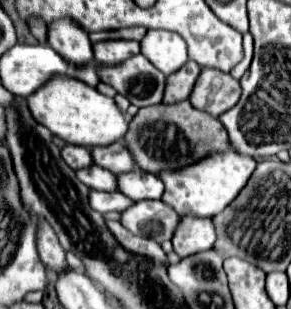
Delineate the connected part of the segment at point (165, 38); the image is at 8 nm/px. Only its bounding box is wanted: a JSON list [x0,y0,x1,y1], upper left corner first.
[141,31,189,75]

